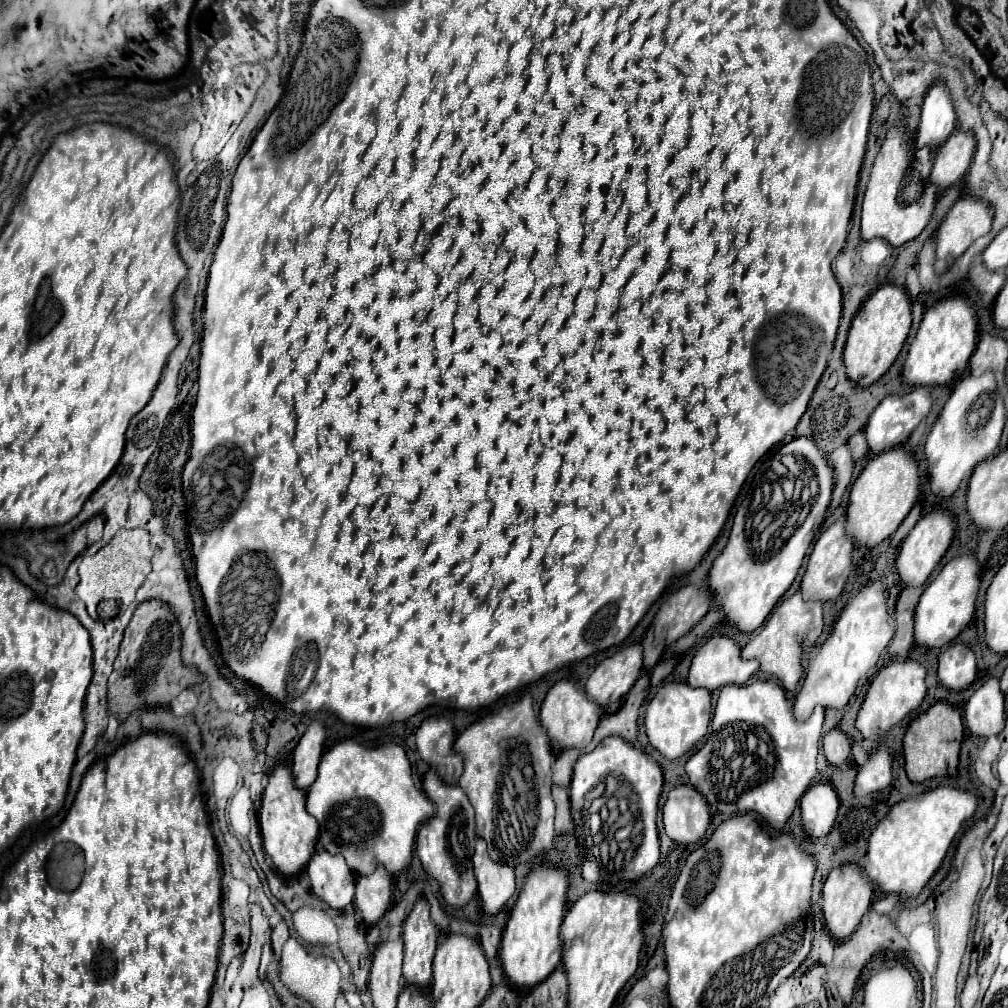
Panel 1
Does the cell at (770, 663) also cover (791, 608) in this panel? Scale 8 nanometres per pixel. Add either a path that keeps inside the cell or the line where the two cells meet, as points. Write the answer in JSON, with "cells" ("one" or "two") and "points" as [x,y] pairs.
{"cells":"one","points":[[778,661]]}

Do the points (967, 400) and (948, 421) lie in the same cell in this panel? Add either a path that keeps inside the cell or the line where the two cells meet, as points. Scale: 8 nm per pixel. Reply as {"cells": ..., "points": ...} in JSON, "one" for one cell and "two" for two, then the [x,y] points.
{"cells":"one","points":[[958,411]]}

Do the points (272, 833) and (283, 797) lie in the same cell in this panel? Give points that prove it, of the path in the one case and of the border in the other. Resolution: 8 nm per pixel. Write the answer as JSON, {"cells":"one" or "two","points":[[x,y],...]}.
{"cells":"one","points":[[280,814]]}

